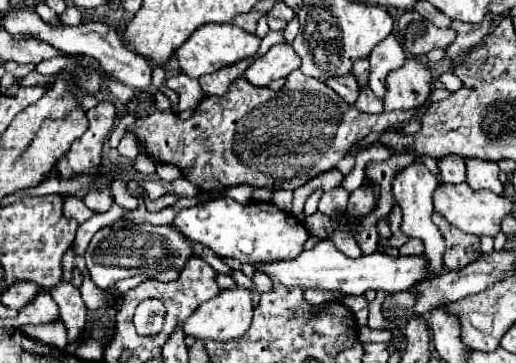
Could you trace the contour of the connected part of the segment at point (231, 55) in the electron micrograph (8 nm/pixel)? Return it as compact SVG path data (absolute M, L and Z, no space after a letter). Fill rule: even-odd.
M203 24L189 36L189 40L183 42L183 46L175 50L173 56L177 58L183 74L187 74L189 78L199 78L203 74L211 74L219 68L225 68L237 60L253 58L259 44L261 40L255 34L245 34L245 30L241 30L237 24Z

